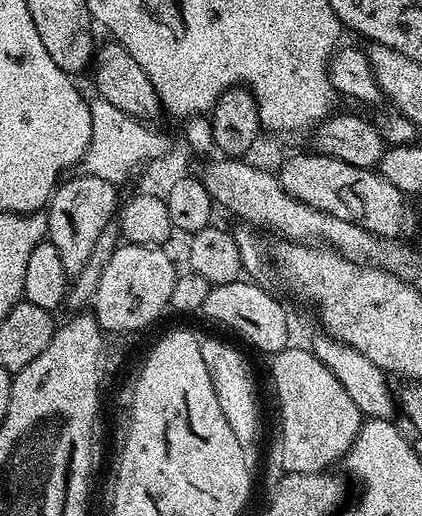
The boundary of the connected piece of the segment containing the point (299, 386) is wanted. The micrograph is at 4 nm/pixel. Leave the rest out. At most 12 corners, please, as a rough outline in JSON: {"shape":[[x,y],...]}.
{"shape":[[311,352],[274,353],[279,464],[322,472],[361,410]]}

